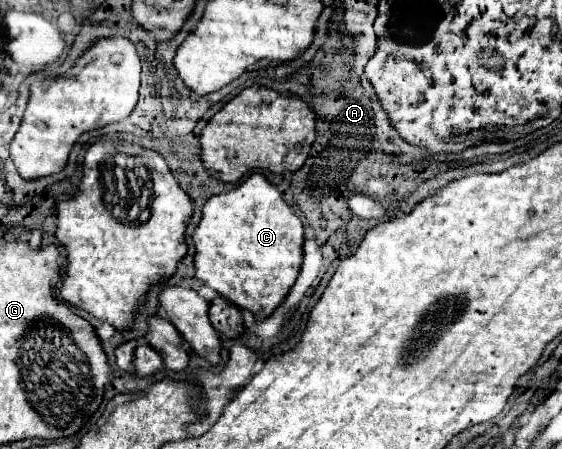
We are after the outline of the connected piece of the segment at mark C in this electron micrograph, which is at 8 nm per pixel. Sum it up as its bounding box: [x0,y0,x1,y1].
[194,174,304,318]

